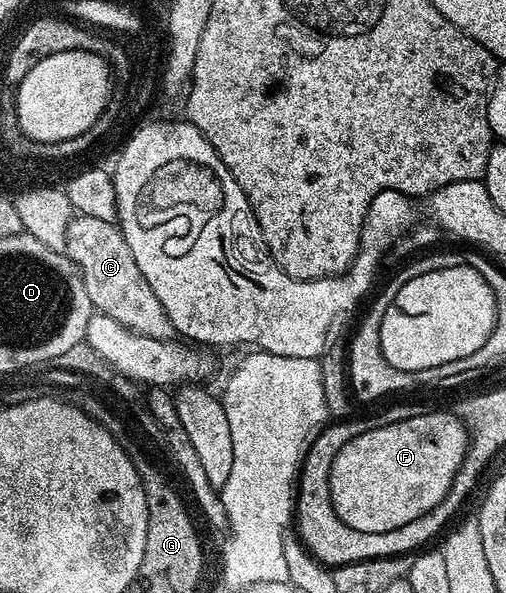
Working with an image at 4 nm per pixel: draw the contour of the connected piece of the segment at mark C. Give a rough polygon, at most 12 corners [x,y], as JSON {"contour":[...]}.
{"contour":[[78,214],[65,253],[94,310],[176,338],[115,223]]}

